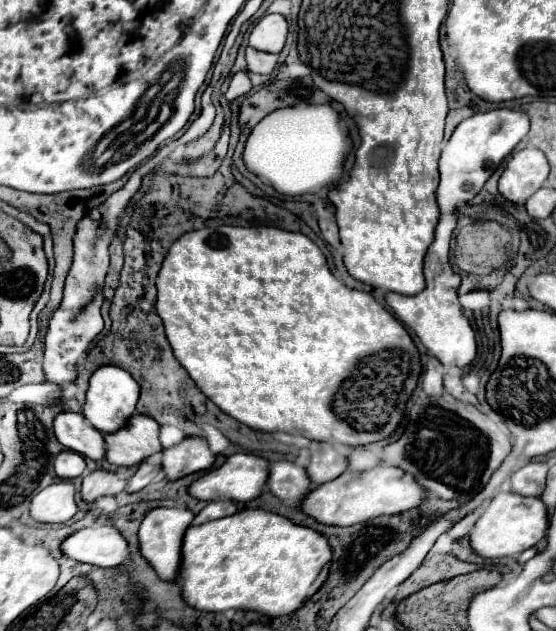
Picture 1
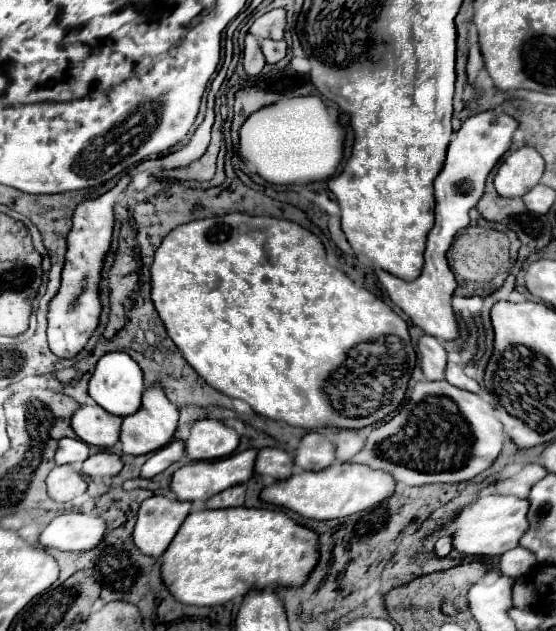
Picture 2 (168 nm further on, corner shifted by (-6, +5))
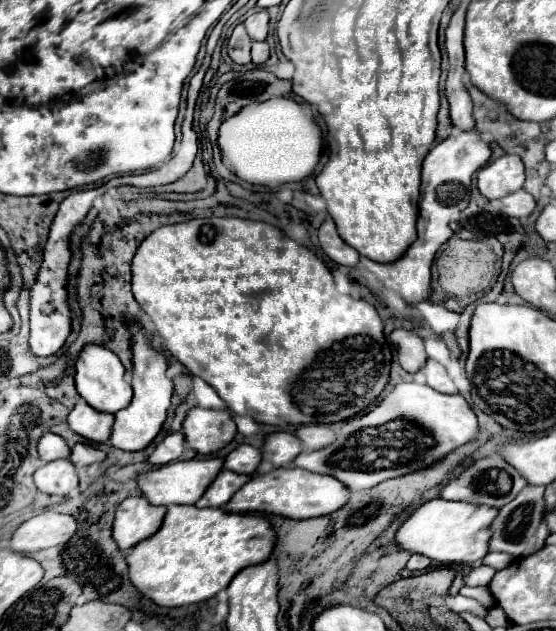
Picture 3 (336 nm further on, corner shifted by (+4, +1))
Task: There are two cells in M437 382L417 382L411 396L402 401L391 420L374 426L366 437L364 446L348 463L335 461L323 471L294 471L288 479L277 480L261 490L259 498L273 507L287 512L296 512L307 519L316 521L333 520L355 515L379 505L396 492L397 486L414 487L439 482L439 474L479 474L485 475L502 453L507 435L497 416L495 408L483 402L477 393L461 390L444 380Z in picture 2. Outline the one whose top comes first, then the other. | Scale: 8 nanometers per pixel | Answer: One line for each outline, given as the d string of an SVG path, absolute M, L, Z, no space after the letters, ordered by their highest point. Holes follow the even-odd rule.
M444 380L437 382L417 382L411 396L402 401L391 420L374 426L366 437L364 446L348 463L363 464L394 477L397 486L414 487L439 482L439 474L479 474L485 475L502 453L507 435L497 416L495 408L483 402L477 393L461 390Z
M335 461L323 471L294 471L288 479L277 480L261 490L259 498L273 507L296 512L316 521L333 520L355 515L379 505L396 492L394 477L387 472L356 463Z

